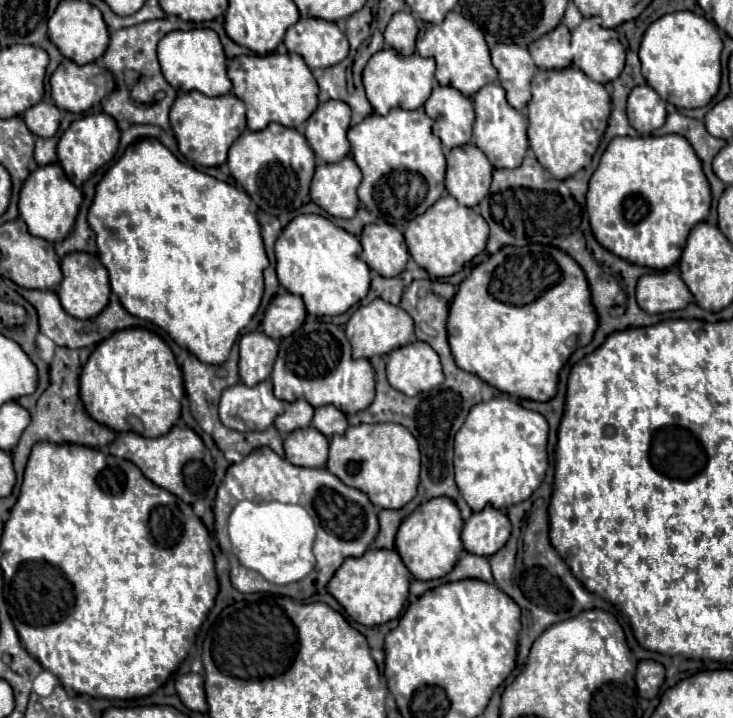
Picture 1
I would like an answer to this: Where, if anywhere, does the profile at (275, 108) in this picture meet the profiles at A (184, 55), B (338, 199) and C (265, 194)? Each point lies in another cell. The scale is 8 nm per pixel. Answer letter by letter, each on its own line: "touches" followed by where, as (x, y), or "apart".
A: touches (228, 76)
B: apart
C: touches (276, 123)

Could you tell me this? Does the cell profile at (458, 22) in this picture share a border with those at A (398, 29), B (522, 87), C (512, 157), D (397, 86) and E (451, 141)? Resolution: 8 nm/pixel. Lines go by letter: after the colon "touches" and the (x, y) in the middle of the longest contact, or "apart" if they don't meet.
A: touches (416, 37)
B: touches (493, 65)
C: touches (484, 85)
D: touches (433, 60)
E: touches (454, 88)

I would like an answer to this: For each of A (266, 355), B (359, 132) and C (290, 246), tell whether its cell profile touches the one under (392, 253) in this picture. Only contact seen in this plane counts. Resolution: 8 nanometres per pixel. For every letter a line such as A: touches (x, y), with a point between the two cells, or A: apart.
A: apart
B: touches (391, 223)
C: touches (362, 255)

